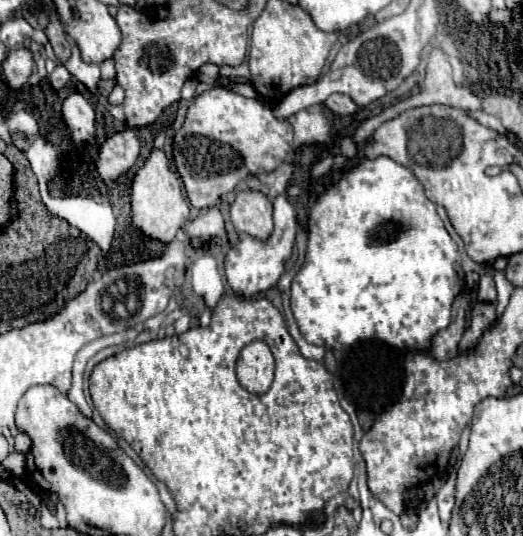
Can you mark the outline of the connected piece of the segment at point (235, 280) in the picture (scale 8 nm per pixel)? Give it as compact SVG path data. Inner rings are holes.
M279 194L275 198L273 208L275 208L275 230L269 240L261 242L261 240L255 240L251 236L243 234L243 236L239 236L237 246L227 252L225 278L227 278L229 286L239 296L251 298L251 296L257 296L257 294L273 288L273 284L277 284L279 276L285 270L285 260L293 252L293 234L295 234L295 226L297 226L297 218L293 214L293 208L287 206L287 198L283 194Z

